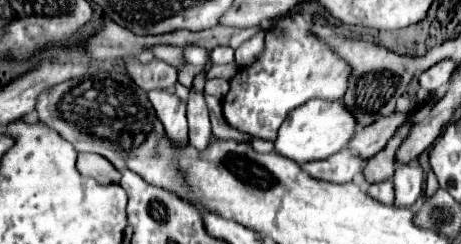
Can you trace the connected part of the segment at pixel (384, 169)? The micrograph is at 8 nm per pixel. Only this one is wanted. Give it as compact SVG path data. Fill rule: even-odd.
M427 93L427 95L421 97L421 99L415 97L415 101L413 101L413 111L411 111L411 115L407 117L407 123L397 129L397 133L389 139L389 143L385 145L385 149L381 149L381 153L373 155L373 157L367 161L367 167L365 167L363 173L365 173L365 179L367 179L369 183L379 183L379 181L385 181L385 179L391 179L391 177L393 177L395 165L397 165L397 163L395 163L395 153L397 153L399 145L403 143L403 139L407 137L407 133L409 133L409 129L411 129L411 125L413 125L413 121L415 121L415 115L419 113L421 107L427 105L429 95L433 95L433 93Z

